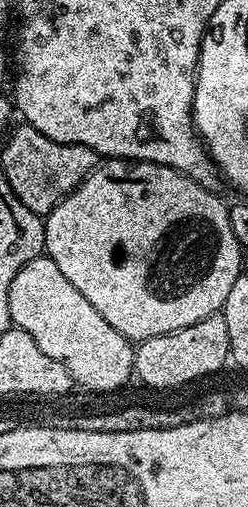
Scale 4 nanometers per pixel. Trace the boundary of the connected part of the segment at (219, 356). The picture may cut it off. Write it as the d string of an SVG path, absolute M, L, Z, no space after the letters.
M223 313L212 314L206 320L198 320L198 324L190 324L190 328L178 328L178 332L170 332L162 336L147 338L135 347L132 355L132 369L135 377L141 378L152 390L172 390L175 386L184 386L187 382L196 382L207 374L216 374L224 365L229 365L231 352L230 335L227 332Z

